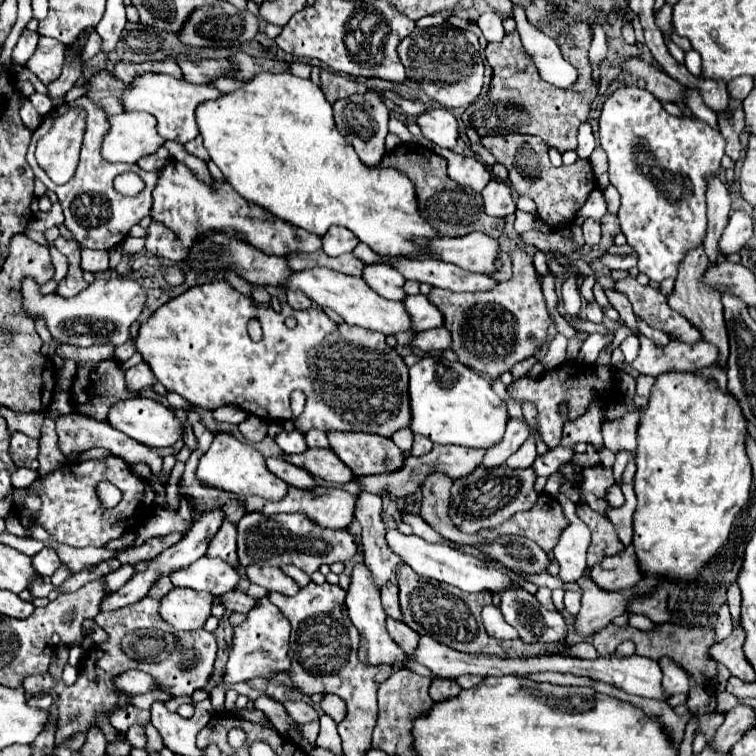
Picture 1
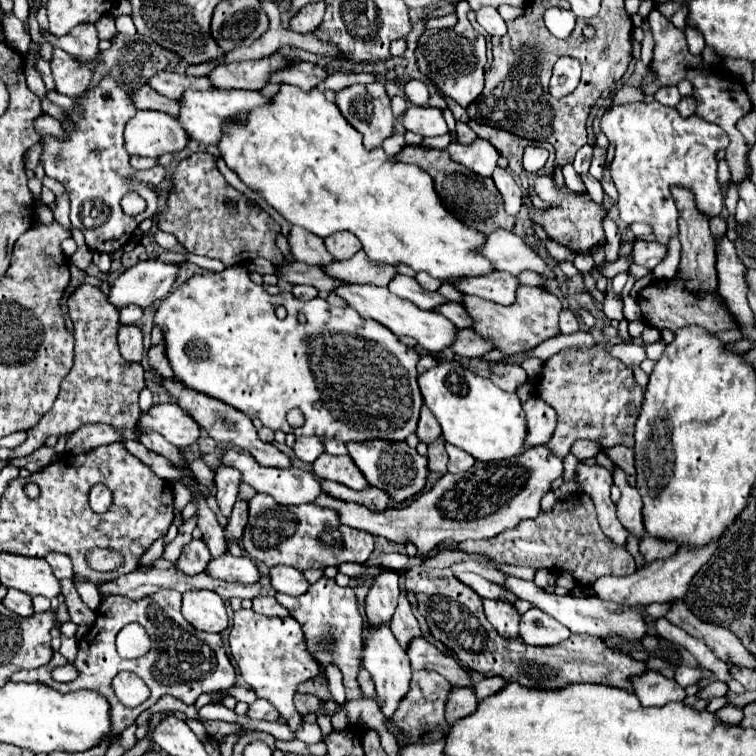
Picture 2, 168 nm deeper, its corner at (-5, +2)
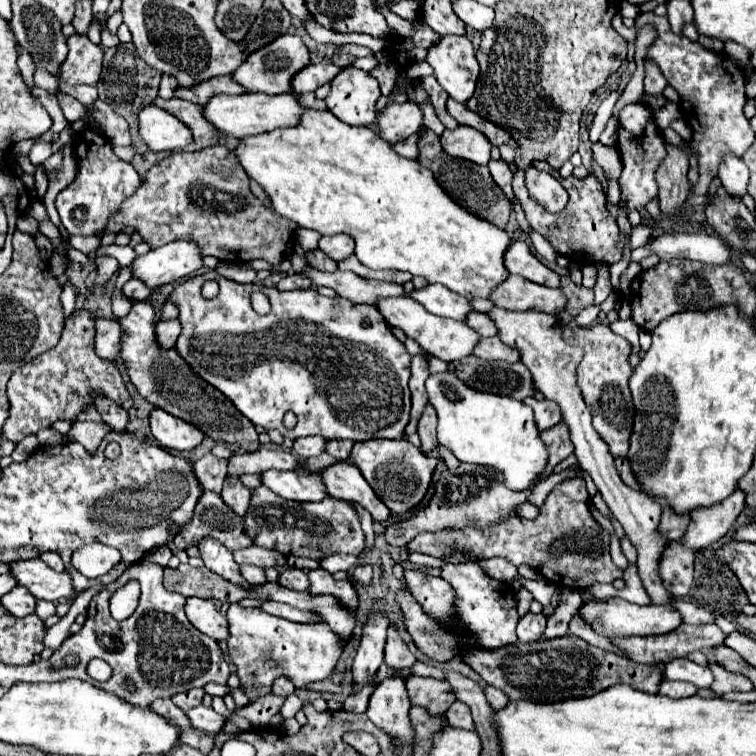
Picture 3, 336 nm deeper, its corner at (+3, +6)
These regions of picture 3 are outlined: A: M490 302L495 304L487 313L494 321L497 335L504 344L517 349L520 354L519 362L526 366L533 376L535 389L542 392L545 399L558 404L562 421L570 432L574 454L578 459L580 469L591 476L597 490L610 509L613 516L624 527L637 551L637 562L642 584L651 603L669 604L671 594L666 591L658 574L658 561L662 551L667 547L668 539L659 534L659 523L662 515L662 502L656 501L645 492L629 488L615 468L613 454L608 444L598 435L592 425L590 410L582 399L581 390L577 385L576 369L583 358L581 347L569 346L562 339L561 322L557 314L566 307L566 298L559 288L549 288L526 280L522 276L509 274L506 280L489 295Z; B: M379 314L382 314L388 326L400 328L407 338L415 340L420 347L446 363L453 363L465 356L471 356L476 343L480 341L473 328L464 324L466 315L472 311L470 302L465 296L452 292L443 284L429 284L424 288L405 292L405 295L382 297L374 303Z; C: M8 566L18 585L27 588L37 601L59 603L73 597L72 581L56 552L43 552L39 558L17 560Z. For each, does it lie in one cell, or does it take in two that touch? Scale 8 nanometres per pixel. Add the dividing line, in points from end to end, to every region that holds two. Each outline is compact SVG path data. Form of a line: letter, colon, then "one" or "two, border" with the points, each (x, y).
A: two, border (495, 305), (506, 310), (522, 311), (534, 309), (556, 314)
B: two, border (405, 295), (408, 295), (436, 315), (462, 321)
C: two, border (39, 559), (52, 569), (63, 571)

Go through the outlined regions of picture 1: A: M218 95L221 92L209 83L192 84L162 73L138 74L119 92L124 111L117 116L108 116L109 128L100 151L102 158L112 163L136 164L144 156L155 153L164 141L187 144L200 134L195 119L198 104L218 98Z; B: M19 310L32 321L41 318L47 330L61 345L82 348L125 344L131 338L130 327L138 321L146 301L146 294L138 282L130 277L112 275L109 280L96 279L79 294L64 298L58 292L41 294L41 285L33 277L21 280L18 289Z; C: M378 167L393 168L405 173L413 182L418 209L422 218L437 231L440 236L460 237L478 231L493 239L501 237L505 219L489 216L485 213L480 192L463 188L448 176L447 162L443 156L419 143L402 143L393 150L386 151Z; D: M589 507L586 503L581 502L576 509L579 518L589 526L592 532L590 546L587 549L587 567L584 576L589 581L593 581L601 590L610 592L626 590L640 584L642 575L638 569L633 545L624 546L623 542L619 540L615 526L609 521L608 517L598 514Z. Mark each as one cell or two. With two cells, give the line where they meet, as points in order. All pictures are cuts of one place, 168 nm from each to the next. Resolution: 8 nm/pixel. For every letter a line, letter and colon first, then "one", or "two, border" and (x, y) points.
A: two, border (124, 111), (149, 113), (156, 121), (155, 129), (158, 135), (164, 140)
B: one
C: one
D: two, border (626, 546), (619, 553), (607, 555), (597, 563), (587, 567)

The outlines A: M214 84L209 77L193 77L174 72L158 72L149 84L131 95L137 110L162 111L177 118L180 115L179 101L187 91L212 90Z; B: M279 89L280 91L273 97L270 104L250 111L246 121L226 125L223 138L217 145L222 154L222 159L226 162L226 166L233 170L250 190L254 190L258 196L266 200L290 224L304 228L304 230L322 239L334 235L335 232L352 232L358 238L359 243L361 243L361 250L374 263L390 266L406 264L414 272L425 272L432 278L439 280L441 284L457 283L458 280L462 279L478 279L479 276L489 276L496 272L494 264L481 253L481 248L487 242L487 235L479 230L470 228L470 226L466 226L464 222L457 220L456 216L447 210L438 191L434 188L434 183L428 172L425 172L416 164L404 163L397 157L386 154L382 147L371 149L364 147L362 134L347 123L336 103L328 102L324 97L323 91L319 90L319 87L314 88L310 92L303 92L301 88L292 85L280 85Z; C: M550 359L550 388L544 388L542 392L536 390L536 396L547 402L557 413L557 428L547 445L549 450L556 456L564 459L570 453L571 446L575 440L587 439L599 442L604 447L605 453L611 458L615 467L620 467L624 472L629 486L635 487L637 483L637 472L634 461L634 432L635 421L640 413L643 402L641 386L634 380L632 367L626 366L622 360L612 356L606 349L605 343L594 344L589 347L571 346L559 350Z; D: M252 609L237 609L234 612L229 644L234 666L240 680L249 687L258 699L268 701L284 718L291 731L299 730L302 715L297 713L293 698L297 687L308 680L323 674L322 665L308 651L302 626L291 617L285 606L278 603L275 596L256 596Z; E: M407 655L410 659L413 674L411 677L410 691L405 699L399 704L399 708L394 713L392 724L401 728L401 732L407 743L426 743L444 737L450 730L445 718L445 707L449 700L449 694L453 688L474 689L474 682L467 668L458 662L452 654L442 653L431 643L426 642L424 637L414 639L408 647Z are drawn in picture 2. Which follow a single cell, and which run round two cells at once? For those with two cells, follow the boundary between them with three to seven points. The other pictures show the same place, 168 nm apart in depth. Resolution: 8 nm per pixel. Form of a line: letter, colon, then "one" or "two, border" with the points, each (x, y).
A: two, border (148, 85), (159, 93), (178, 101)
B: one
C: two, border (605, 449), (618, 444), (626, 445), (632, 449)
D: two, border (251, 609), (263, 615), (290, 617)
E: two, border (413, 671), (418, 669), (435, 671), (453, 687)

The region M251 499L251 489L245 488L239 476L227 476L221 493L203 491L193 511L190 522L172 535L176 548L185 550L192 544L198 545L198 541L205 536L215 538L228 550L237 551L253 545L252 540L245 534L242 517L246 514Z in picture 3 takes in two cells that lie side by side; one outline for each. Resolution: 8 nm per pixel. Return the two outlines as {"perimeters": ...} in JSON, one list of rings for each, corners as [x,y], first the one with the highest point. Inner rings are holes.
{"perimeters":[[[[227,476],[220,496],[234,514],[243,517],[250,503],[251,489],[245,488],[239,476]]],[[[203,491],[199,496],[198,503],[193,511],[190,522],[178,531],[176,535],[172,535],[172,540],[176,548],[185,550],[192,544],[198,545],[198,541],[205,536],[215,538],[219,543],[223,544],[228,550],[237,551],[237,549],[245,549],[253,545],[252,540],[245,534],[245,528],[242,517],[234,514],[234,511],[224,503],[220,493]]]]}

